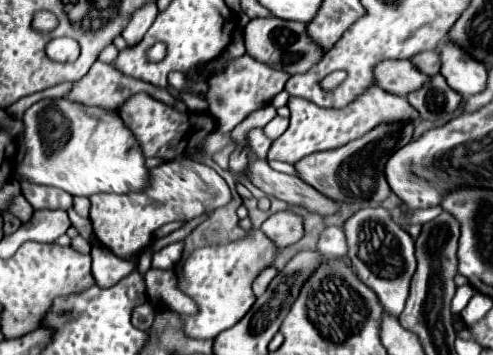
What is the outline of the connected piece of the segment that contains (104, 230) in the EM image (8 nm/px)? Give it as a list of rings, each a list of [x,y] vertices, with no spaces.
[[[182,157],[150,169],[150,185],[146,189],[124,195],[98,193],[90,197],[90,203],[90,221],[96,239],[114,255],[128,259],[142,253],[152,243],[154,231],[164,223],[194,219],[230,203],[230,189],[214,169],[192,157]]]

